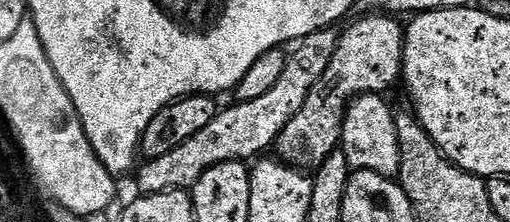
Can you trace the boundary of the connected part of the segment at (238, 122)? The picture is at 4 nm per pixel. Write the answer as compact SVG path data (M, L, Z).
M325 27L323 31L317 31L306 36L297 44L298 52L287 58L284 73L280 73L280 81L276 81L276 85L272 85L272 89L268 89L268 93L264 93L264 97L256 97L256 101L248 101L247 103L235 102L234 107L228 108L227 111L226 108L219 110L217 117L204 129L200 129L200 133L188 137L188 141L184 141L176 149L164 153L164 157L156 157L143 162L143 167L138 171L139 192L142 195L155 195L161 191L190 189L193 188L196 181L200 181L200 177L205 171L216 165L235 161L250 161L269 152L266 150L269 147L271 150L278 134L284 129L284 125L288 125L288 121L292 121L292 117L306 104L310 90L324 77L324 73L332 61L332 53L336 53L338 48L339 38L339 32L334 27Z

